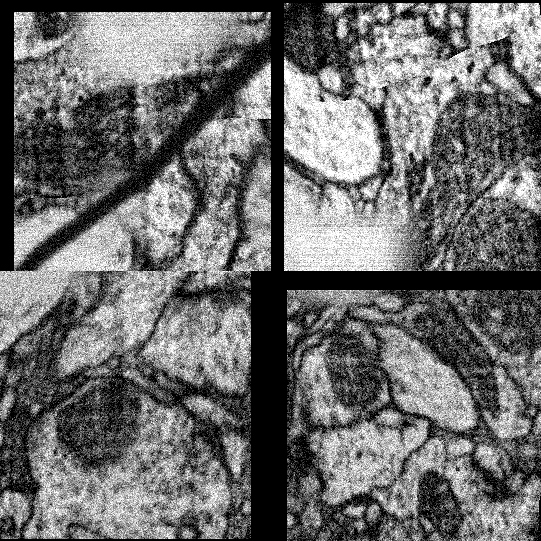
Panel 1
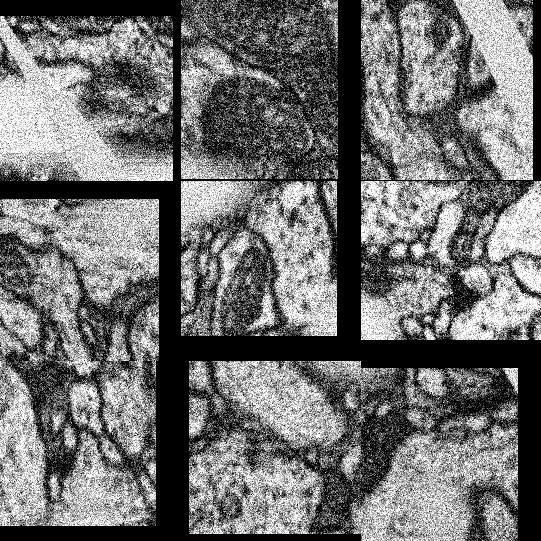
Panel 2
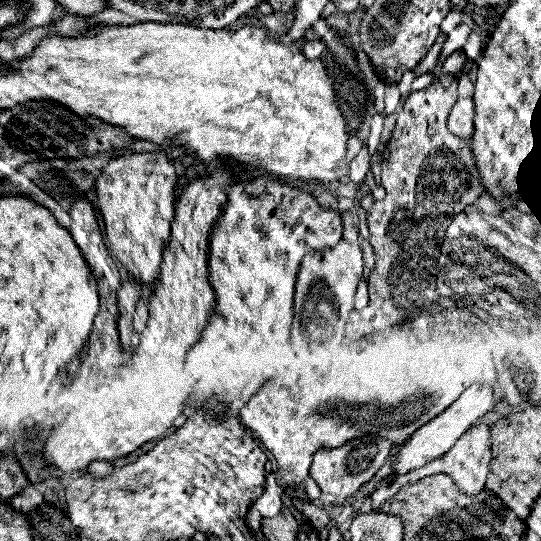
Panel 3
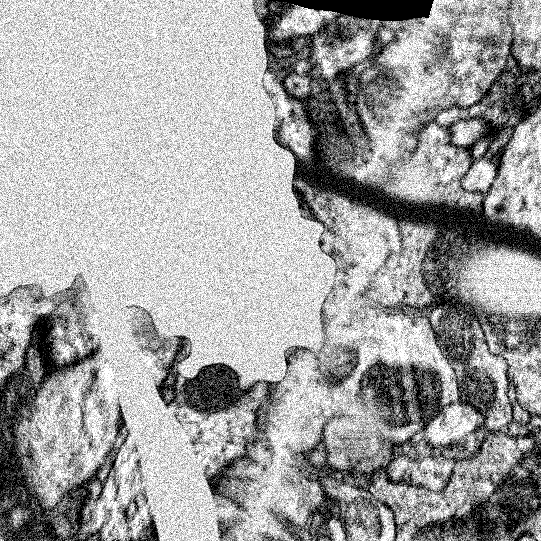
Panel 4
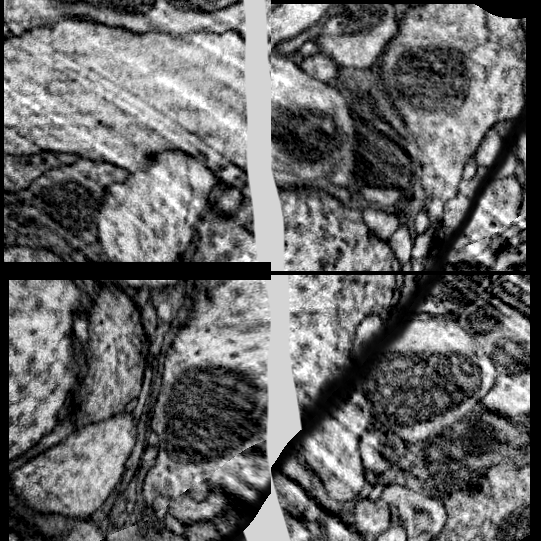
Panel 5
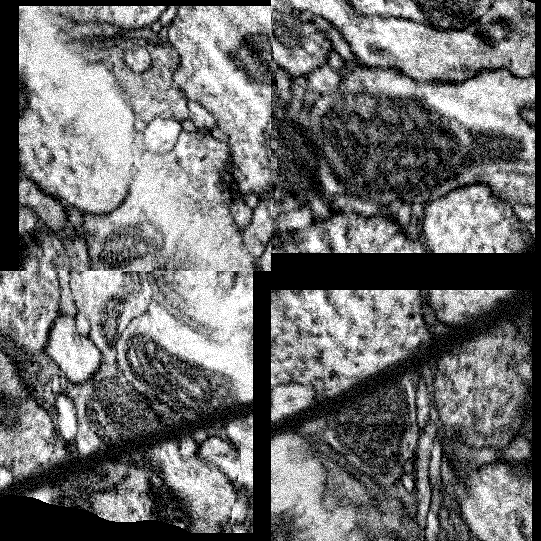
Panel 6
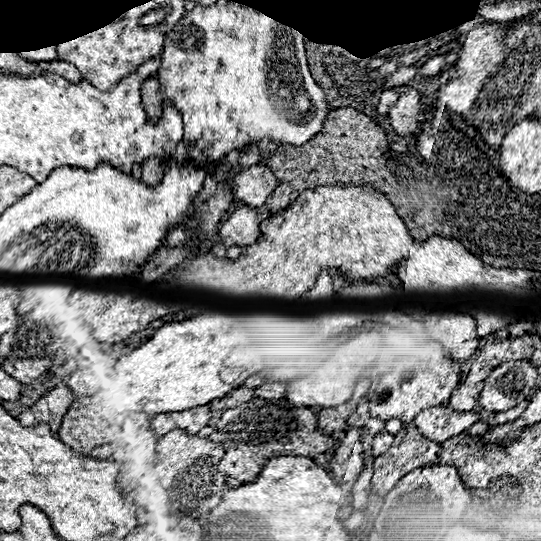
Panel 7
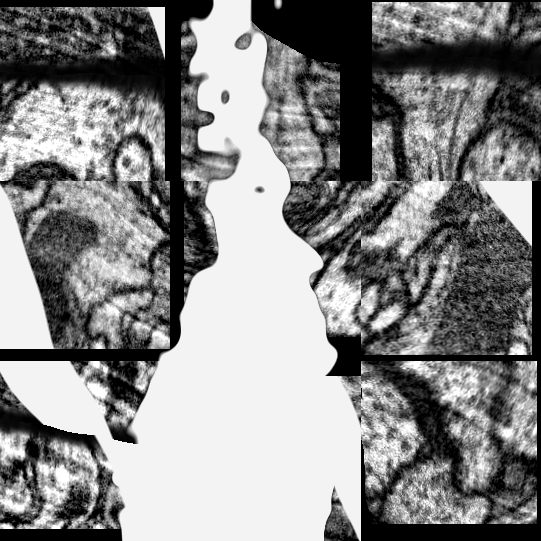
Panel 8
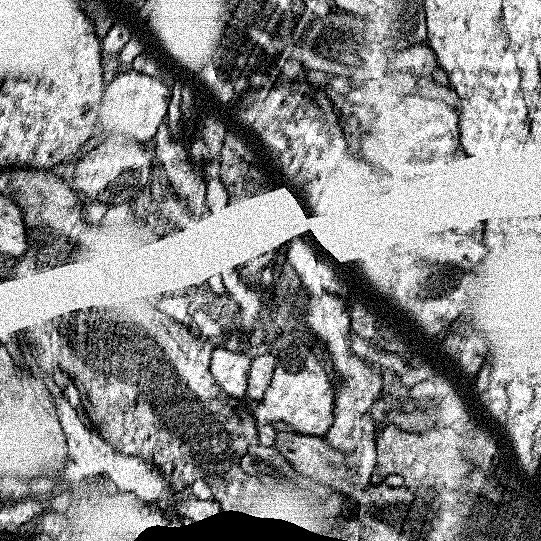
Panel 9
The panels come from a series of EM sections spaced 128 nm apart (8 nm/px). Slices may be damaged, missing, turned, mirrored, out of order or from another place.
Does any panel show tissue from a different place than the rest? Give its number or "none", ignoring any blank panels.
7

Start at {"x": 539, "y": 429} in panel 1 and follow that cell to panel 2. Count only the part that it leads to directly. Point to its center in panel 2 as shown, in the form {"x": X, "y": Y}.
{"x": 417, "y": 252}

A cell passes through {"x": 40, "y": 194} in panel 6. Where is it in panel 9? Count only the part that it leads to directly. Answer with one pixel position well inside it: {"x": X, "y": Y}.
{"x": 141, "y": 381}

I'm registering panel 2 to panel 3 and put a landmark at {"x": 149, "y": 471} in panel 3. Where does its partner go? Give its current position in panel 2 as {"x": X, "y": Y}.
{"x": 273, "y": 484}

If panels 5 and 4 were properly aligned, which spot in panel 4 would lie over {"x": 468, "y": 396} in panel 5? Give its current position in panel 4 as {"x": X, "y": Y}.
{"x": 431, "y": 407}

